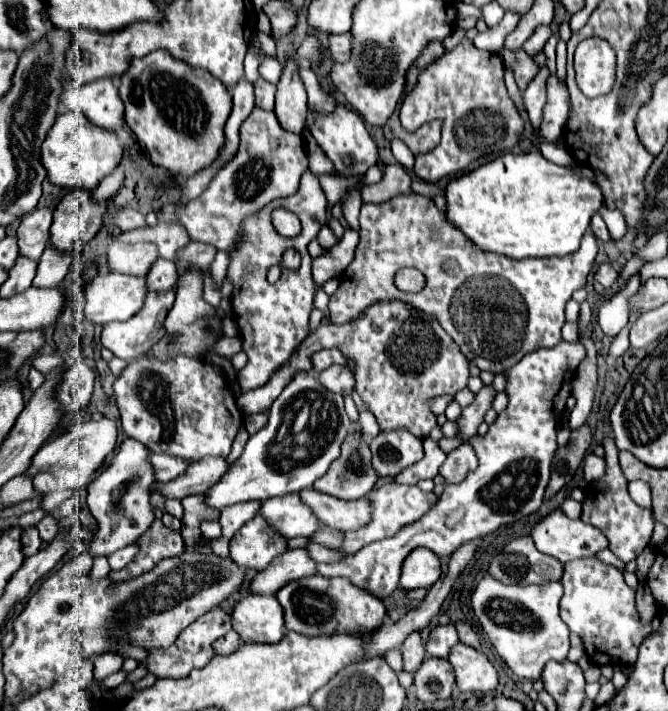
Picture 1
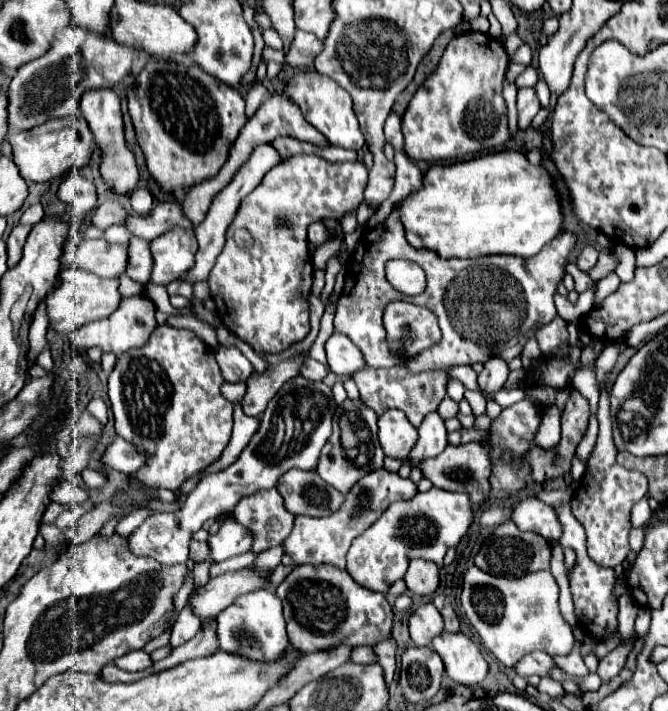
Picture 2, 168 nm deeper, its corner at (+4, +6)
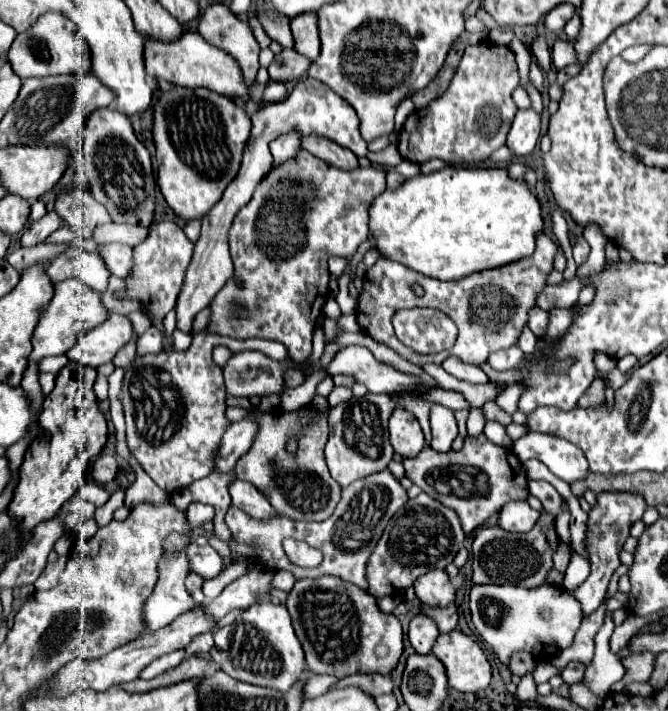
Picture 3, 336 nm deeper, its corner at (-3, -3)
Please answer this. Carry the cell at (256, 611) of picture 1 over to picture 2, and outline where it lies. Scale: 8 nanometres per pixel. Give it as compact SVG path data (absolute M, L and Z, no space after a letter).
M265 588L239 596L229 608L225 608L225 612L217 616L217 640L219 650L233 652L235 656L241 656L245 660L257 662L281 660L281 656L285 656L289 648L281 600Z

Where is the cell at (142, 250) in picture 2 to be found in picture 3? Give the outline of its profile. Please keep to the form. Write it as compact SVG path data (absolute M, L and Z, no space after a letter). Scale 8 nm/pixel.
M122 243L100 245L100 257L104 257L104 263L108 265L112 275L122 279L128 279L132 275L134 249L130 245L122 245Z

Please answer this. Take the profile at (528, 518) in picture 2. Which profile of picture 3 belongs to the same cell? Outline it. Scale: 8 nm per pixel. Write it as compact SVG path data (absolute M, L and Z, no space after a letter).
M512 501L500 511L500 527L506 531L526 533L536 525L538 519L540 513L534 511L526 501Z

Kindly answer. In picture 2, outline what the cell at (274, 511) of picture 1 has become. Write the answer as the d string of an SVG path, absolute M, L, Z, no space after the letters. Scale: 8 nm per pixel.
M275 488L243 496L233 514L239 524L249 528L253 536L253 548L249 552L255 554L279 546L293 528L293 514L285 510L283 498Z

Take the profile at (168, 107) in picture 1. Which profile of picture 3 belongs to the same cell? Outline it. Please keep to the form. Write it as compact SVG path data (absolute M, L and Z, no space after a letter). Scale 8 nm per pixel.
M180 85L160 91L152 111L158 187L180 219L204 217L238 173L242 151L252 131L250 117L230 97L206 87L188 89Z

